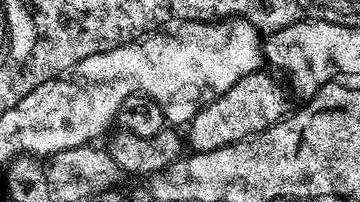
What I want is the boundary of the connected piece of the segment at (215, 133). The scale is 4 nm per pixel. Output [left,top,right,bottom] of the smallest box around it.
[186,71,290,152]

